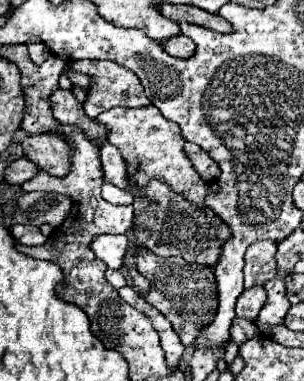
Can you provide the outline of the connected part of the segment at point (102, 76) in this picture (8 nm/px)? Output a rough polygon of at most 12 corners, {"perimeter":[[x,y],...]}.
{"perimeter":[[112,60],[70,62],[92,78],[84,112],[128,106],[150,100],[138,76]]}

